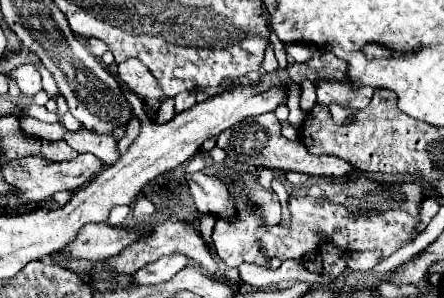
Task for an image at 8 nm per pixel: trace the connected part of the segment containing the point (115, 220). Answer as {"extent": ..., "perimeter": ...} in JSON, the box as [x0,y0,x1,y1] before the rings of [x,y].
{"extent":[107,206,129,226],"perimeter":[[[117,206],[117,208],[111,210],[107,222],[109,222],[111,226],[121,226],[123,220],[127,218],[127,214],[129,214],[129,206]]]}

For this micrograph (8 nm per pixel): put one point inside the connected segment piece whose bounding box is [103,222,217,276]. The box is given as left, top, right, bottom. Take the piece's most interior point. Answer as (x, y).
(170, 237)

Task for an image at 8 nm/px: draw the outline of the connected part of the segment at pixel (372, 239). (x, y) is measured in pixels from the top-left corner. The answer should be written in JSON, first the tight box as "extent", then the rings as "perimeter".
{"extent":[261,176,423,262],"perimeter":[[[347,176],[347,180],[323,180],[295,192],[299,192],[299,198],[289,198],[291,232],[285,238],[267,236],[261,240],[261,254],[267,262],[271,258],[305,258],[319,252],[323,240],[331,240],[333,246],[343,252],[381,250],[381,258],[389,258],[415,238],[421,222],[419,212],[423,186],[419,182],[397,182],[385,186],[377,182],[369,184],[363,176]]]}

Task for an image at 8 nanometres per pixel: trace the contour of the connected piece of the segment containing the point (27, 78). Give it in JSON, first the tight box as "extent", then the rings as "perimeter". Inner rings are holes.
{"extent":[11,64,41,96],"perimeter":[[[31,64],[19,66],[17,70],[11,72],[11,76],[19,84],[21,92],[27,94],[27,96],[33,96],[33,94],[37,94],[41,90],[41,76],[39,76],[39,72]]]}

